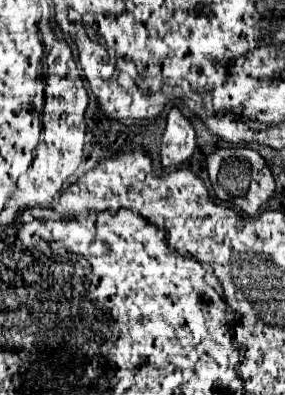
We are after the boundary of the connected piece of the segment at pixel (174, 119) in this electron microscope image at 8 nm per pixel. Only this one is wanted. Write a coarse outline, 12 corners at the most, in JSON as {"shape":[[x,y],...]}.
{"shape":[[176,109],[160,143],[162,169],[186,163],[194,127]]}

